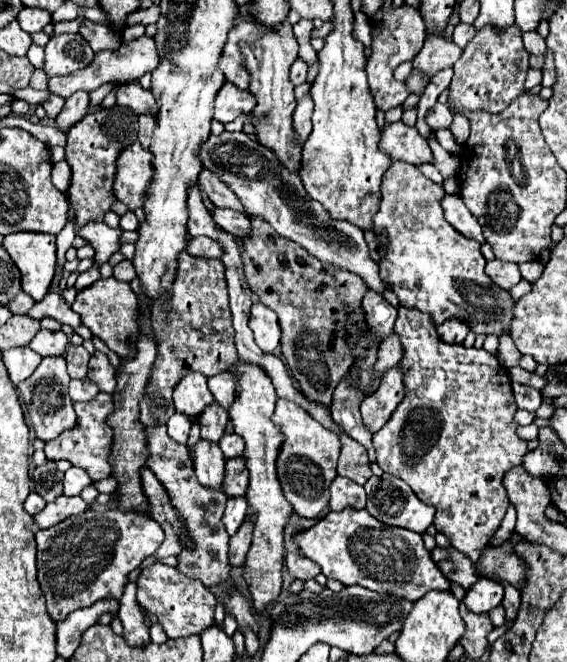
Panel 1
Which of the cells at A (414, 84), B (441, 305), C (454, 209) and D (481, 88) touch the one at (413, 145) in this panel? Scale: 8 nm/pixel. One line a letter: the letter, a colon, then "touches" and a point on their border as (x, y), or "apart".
A: apart
B: touches (406, 163)
C: apart
D: apart

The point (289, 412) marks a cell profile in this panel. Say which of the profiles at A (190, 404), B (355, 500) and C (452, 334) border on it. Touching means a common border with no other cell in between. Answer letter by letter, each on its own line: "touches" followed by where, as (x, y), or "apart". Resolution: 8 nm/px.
A: apart
B: touches (329, 489)
C: apart

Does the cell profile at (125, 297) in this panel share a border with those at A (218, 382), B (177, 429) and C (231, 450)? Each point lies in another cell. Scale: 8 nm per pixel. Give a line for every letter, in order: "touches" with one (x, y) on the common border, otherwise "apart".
A: apart
B: apart
C: apart

